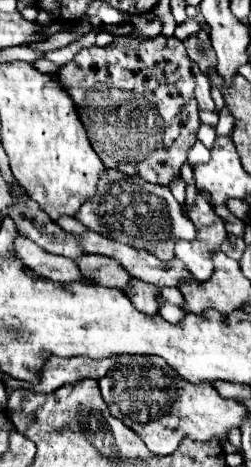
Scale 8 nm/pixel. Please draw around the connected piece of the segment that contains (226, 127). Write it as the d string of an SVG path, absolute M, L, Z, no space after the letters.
M224 106L220 112L220 122L216 126L216 134L218 136L232 136L232 130L234 130L234 118L232 118L230 110L226 110L226 106Z

